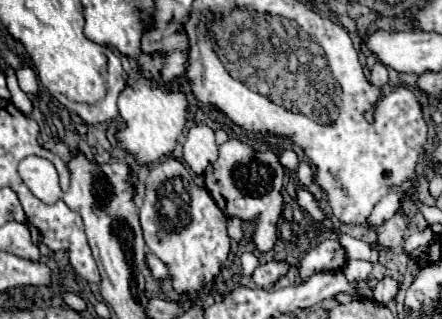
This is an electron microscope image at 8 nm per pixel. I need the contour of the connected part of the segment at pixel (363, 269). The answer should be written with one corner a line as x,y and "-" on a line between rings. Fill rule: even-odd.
348,259
346,261
346,267
344,267
344,275
350,279
350,281
356,281
358,283
358,291
360,295
364,295
366,299
372,301
372,289
368,287
366,279
368,275
372,273
372,263
370,261
360,261
360,259

